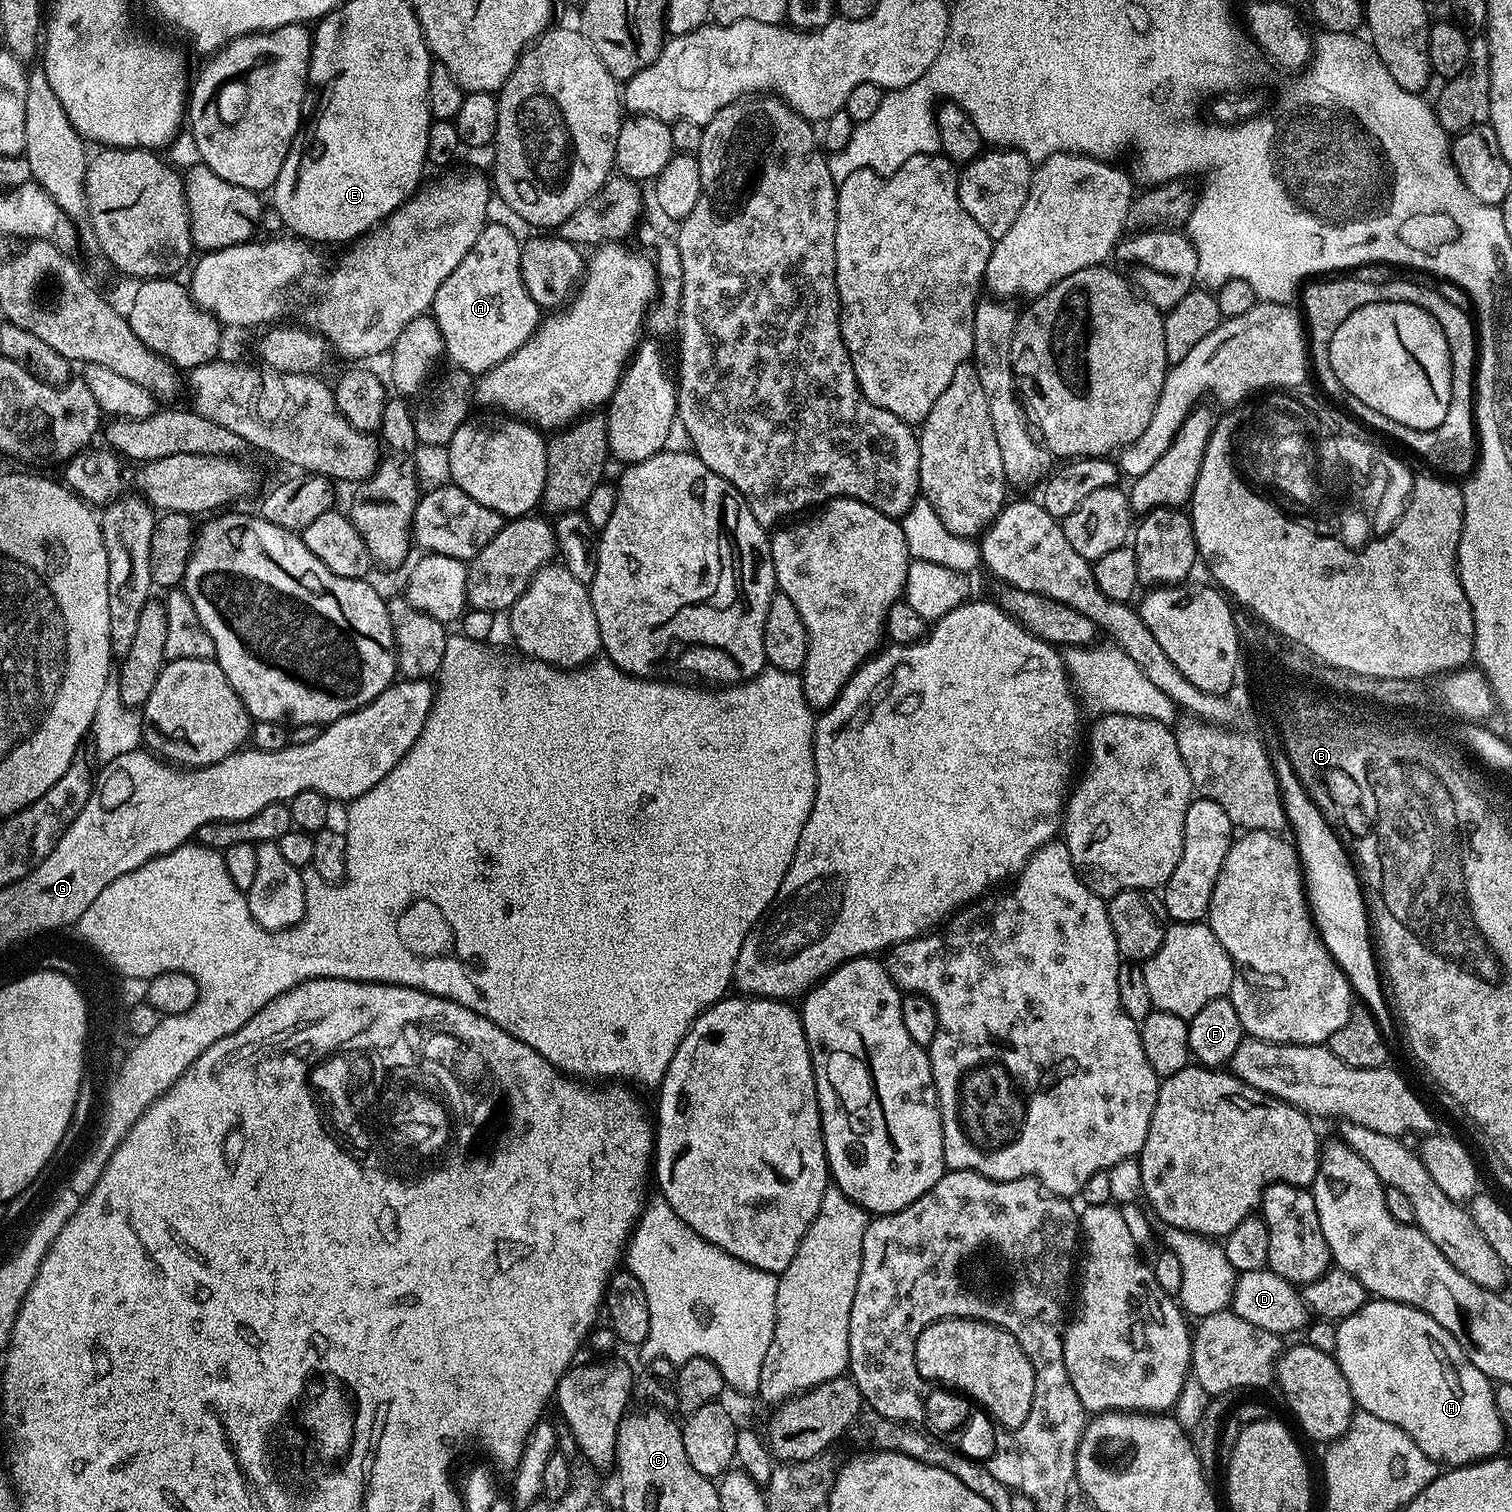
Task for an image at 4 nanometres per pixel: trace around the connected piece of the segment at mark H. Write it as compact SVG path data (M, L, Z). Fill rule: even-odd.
M1372 1298L1357 1312L1339 1321L1336 1328L1336 1364L1350 1386L1359 1411L1394 1422L1394 1426L1406 1430L1406 1434L1418 1442L1418 1450L1440 1466L1461 1468L1464 1464L1487 1460L1503 1449L1500 1447L1504 1444L1506 1429L1494 1402L1493 1381L1470 1362L1460 1343L1442 1330L1430 1314L1393 1300Z

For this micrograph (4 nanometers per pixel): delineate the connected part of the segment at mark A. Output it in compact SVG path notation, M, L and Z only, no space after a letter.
M485 223L478 242L434 294L430 316L441 331L447 359L455 367L479 378L494 366L506 362L536 333L542 309L535 304L522 282L521 241L504 224Z

